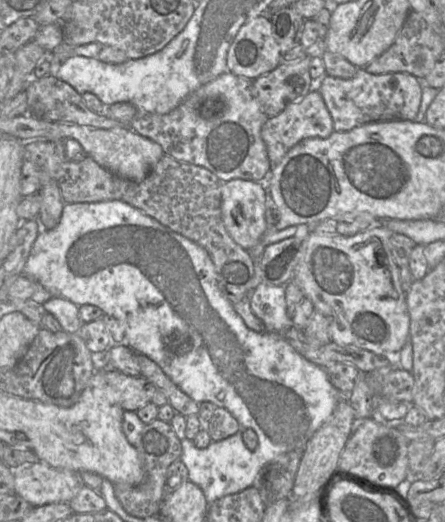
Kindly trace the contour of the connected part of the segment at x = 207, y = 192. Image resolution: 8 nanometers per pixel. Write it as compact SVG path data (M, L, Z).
M166 154L141 181L122 178L90 156L80 162L66 160L61 166L58 180L65 203L123 201L203 247L214 263L223 296L234 304L253 291L260 283L260 278L255 274L256 260L231 238L225 228L221 210L223 183L210 170Z

